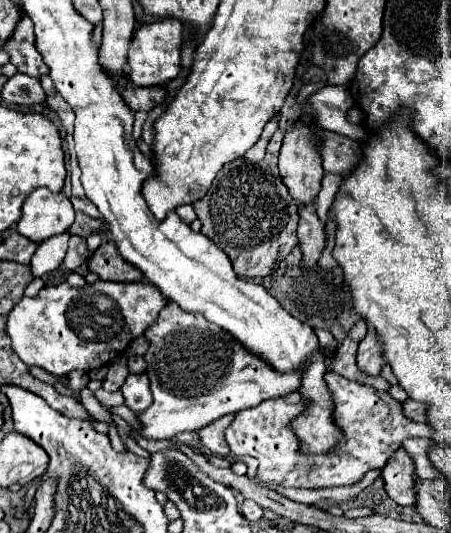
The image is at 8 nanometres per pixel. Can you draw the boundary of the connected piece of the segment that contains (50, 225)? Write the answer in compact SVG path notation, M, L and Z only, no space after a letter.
M37 188L23 202L23 216L17 224L17 232L41 244L51 236L67 232L73 220L75 210L69 198L53 194L47 188Z

